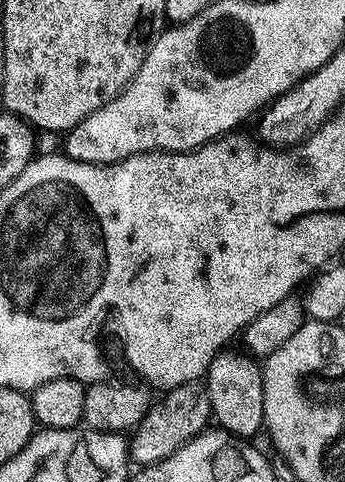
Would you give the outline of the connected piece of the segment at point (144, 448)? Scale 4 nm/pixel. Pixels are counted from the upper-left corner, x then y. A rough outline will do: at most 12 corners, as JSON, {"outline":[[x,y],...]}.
{"outline":[[203,383],[169,388],[131,433],[133,465],[170,458],[211,423]]}

